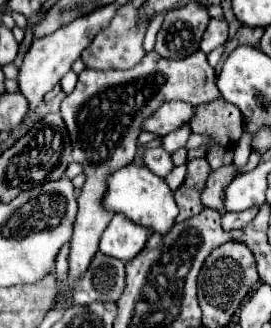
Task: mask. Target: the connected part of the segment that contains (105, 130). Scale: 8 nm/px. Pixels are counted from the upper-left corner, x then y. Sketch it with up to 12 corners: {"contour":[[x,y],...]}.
{"contour":[[203,51],[83,69],[61,103],[77,199],[69,287],[113,217],[103,179],[135,159],[143,117],[219,97]]}

